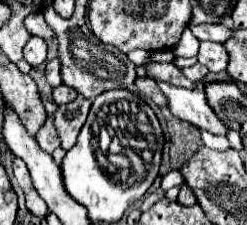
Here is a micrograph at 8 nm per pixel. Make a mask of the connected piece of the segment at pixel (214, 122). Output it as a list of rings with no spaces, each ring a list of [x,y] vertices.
[[[156,80],[156,84],[168,96],[170,112],[176,118],[190,122],[198,130],[206,130],[214,136],[226,136],[228,128],[222,124],[222,120],[218,120],[214,110],[206,102],[204,90],[200,90],[200,88],[194,88],[194,90],[178,88],[178,86],[170,86],[166,82],[158,82],[158,80]]]

